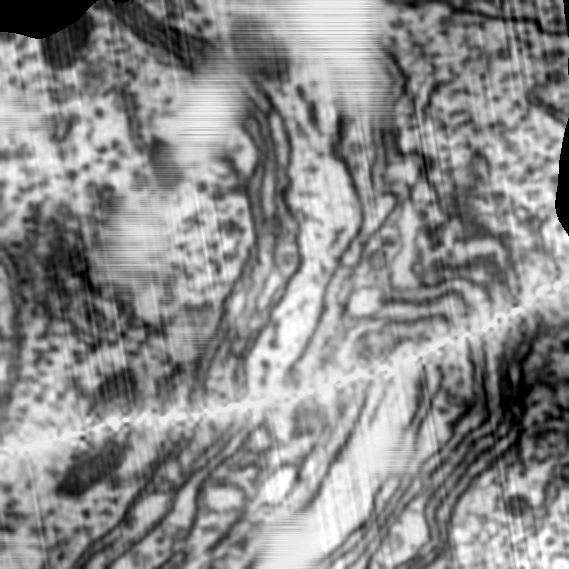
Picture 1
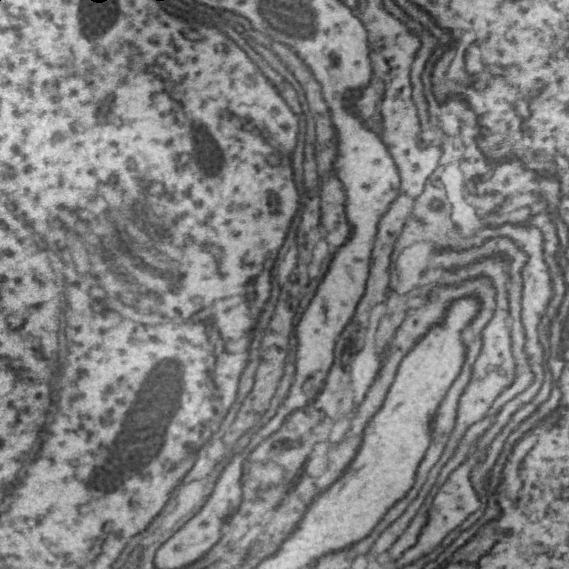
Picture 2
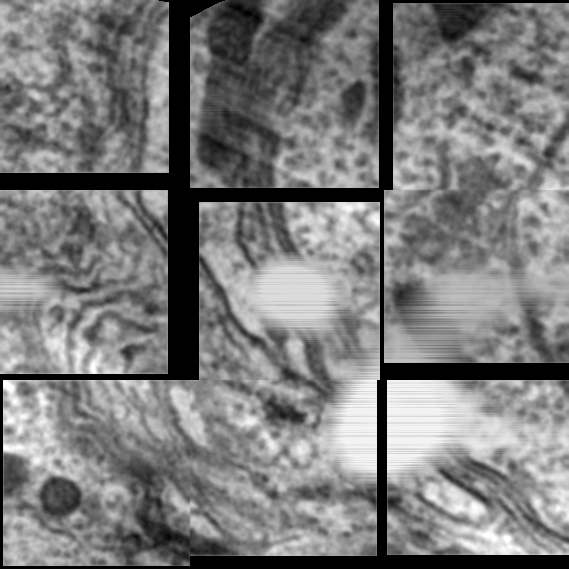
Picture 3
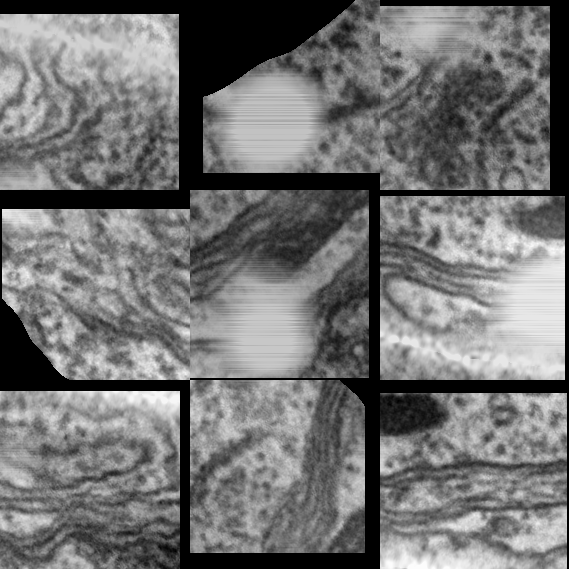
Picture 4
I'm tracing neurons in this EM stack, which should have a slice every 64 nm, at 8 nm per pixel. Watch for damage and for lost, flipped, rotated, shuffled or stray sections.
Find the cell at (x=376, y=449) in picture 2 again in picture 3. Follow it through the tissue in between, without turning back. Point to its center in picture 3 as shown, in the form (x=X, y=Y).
(x=188, y=411)

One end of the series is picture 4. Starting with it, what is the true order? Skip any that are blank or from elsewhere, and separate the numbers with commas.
4, 3, 1, 2

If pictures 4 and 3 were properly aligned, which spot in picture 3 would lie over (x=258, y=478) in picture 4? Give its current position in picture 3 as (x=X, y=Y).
(x=344, y=74)

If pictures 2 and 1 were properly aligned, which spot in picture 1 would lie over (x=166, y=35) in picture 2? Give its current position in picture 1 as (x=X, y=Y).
(x=136, y=55)

